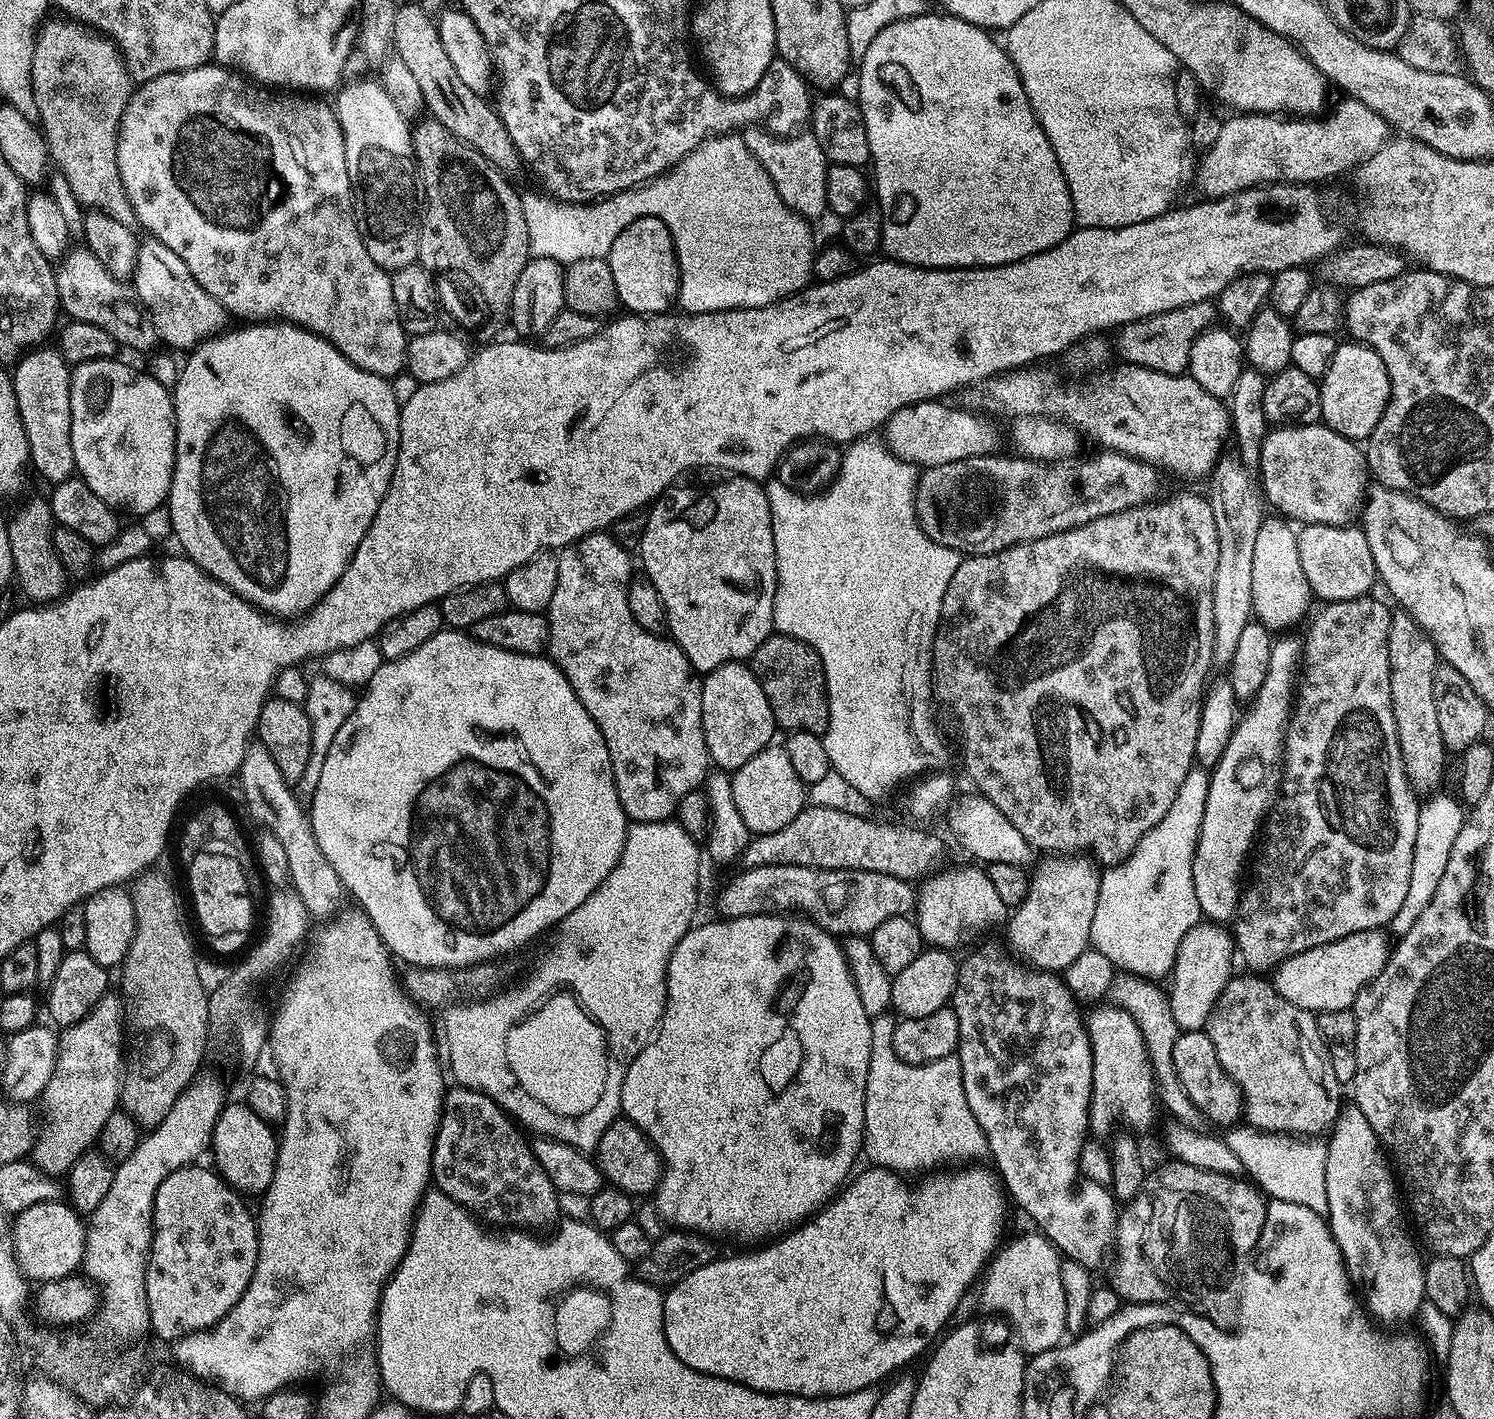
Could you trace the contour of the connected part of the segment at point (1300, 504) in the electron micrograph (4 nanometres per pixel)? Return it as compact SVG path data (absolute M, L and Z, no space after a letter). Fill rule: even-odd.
M1323 423L1281 425L1267 431L1261 446L1258 478L1265 501L1279 515L1298 524L1338 525L1345 527L1348 518L1359 511L1366 492L1367 459L1363 449Z

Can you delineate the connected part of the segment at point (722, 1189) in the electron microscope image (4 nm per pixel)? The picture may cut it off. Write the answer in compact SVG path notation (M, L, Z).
M769 914L733 920L716 918L713 924L689 928L670 954L668 997L660 1023L648 1045L638 1058L634 1058L634 1062L630 1062L620 1099L621 1113L651 1138L652 1145L660 1151L660 1158L664 1161L664 1176L654 1199L657 1210L672 1223L669 1225L716 1238L741 1236L744 1240L763 1241L789 1231L825 1207L849 1179L852 1163L862 1152L864 1091L870 1070L871 1033L872 1022L866 1010L862 1010L862 998L858 998L858 986L841 941L807 915Z

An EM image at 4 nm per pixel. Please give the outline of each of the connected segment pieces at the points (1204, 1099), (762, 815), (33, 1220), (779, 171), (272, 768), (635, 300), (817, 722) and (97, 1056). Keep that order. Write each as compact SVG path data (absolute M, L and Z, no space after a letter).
M1181 1031L1180 1037L1174 1042L1174 1070L1178 1070L1178 1078L1186 1094L1190 1094L1190 1102L1202 1110L1209 1125L1232 1126L1241 1119L1244 1100L1240 1096L1240 1087L1229 1078L1226 1070L1222 1070L1214 1042L1210 1042L1207 1031Z
M773 742L762 749L746 766L731 773L734 801L742 821L752 834L782 830L806 806L806 786L798 778L786 750L779 743Z
M60 1200L30 1206L30 1210L19 1212L12 1224L16 1261L20 1263L25 1277L32 1282L57 1280L73 1275L83 1265L87 1237L86 1224L81 1213Z
M760 130L747 133L746 143L752 152L752 157L764 168L764 173L772 179L782 202L790 211L804 217L805 220L815 221L815 216L828 212L826 202L826 174L829 161L818 146L816 137L811 134L798 134L789 138L773 138Z
M258 742L248 746L240 764L238 779L249 814L280 842L287 855L291 887L295 895L304 902L313 919L334 915L341 908L343 900L346 900L344 886L314 838L311 817L305 809L303 812L299 797L282 778L270 752Z
M643 216L630 222L622 234L611 237L606 248L610 274L614 274L616 299L629 313L658 316L669 311L680 295L680 267L676 247L666 222L656 216Z
M770 635L751 656L750 667L781 729L823 737L828 729L828 692L824 689L824 671L820 659L811 646L789 636Z
M106 994L101 1000L92 1007L86 1014L86 1018L82 1018L78 1023L71 1024L69 1028L63 1029L58 1036L58 1045L56 1048L56 1065L54 1066L54 1074L50 1074L50 1082L46 1082L46 1090L42 1097L42 1105L44 1104L44 1112L48 1115L48 1125L43 1125L42 1131L36 1140L36 1147L32 1149L31 1159L38 1165L43 1172L49 1172L55 1177L61 1177L66 1174L74 1166L74 1162L82 1153L89 1151L99 1141L102 1126L106 1126L106 1118L110 1118L112 1112L117 1111L120 1104L120 1089L122 1087L122 1077L126 1072L126 1064L124 1068L124 1004L118 997L113 994Z

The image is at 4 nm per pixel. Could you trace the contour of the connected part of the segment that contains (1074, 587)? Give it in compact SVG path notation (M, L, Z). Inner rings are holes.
M1176 496L1170 500L1131 508L1117 515L1100 516L1094 522L1088 522L1068 532L1050 534L1046 538L1038 538L1032 544L1016 544L1001 552L989 556L970 556L961 559L958 570L954 570L954 578L950 578L950 586L946 586L946 598L942 598L940 625L936 628L936 637L932 643L932 694L937 705L940 704L952 715L956 723L956 736L960 739L960 756L964 759L964 772L972 779L972 784L981 792L983 799L989 804L998 806L1011 824L1026 838L1026 842L1037 853L1055 854L1060 858L1072 858L1075 852L1092 852L1091 859L1097 865L1115 866L1124 863L1132 851L1142 842L1142 838L1170 810L1174 798L1178 794L1178 786L1186 779L1186 774L1194 766L1195 743L1198 737L1200 711L1203 708L1206 685L1210 680L1212 664L1214 665L1214 570L1218 570L1218 526L1214 526L1214 510L1207 499L1200 496Z

